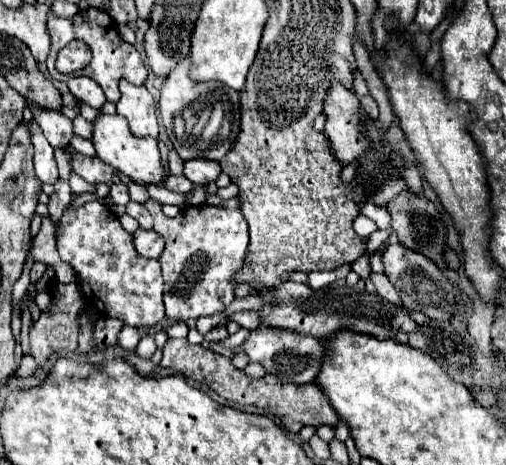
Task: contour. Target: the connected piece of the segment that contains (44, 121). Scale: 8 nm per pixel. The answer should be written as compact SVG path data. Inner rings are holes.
M29 103L29 107L33 109L33 119L41 125L41 131L47 137L47 141L51 143L51 147L53 149L67 149L71 143L71 137L73 137L71 121L59 111L37 109L31 103Z

